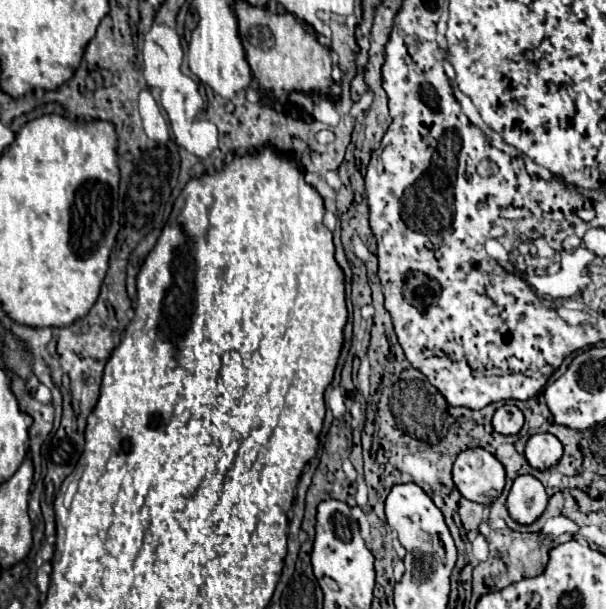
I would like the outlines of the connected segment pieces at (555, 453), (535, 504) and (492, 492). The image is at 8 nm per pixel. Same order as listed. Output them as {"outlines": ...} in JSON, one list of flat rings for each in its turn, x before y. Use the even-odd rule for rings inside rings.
{"outlines":[[[536,433,526,443,526,459,534,469,548,469,562,457,562,443,552,433]],[[518,475,508,493,508,511,522,525,536,521,546,509,548,497,544,485,532,475]],[[474,447,456,457,452,479,466,499,476,503,494,503,504,489,504,467,492,453]]]}

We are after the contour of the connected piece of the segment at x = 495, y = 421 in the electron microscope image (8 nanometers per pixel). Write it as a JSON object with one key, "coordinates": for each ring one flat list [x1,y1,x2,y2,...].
{"coordinates":[[512,403,498,407,492,417,492,427,502,435,518,433,522,429,522,423,524,423,524,415,520,415,520,409]]}

